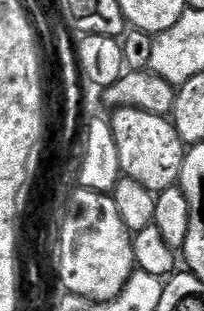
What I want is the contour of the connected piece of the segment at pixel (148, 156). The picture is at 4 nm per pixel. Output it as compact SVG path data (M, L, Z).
M120 108L111 115L108 121L112 136L116 136L123 175L136 180L136 184L144 184L144 188L148 188L155 196L164 192L164 188L178 185L180 168L188 147L180 140L173 121L169 117L152 116L152 112L144 112L140 108Z

